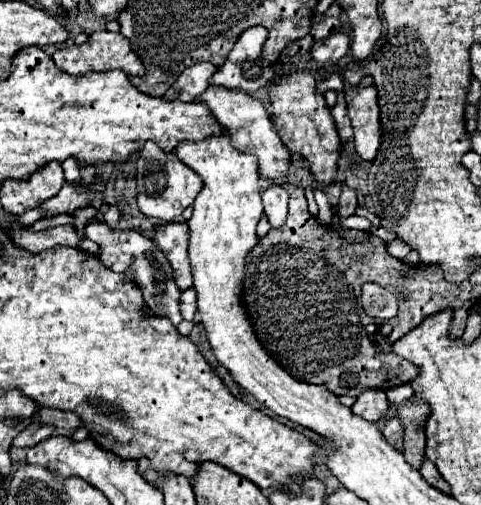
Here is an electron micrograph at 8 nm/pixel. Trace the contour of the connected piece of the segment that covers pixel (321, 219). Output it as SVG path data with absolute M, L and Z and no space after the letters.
M318 189L318 191L314 191L314 195L316 195L316 203L318 203L318 207L320 207L320 213L318 213L318 223L320 225L330 225L332 223L332 215L334 215L334 211L332 211L332 207L330 207L330 203L328 203L328 199L326 199L326 195L324 195L324 191L322 189Z

